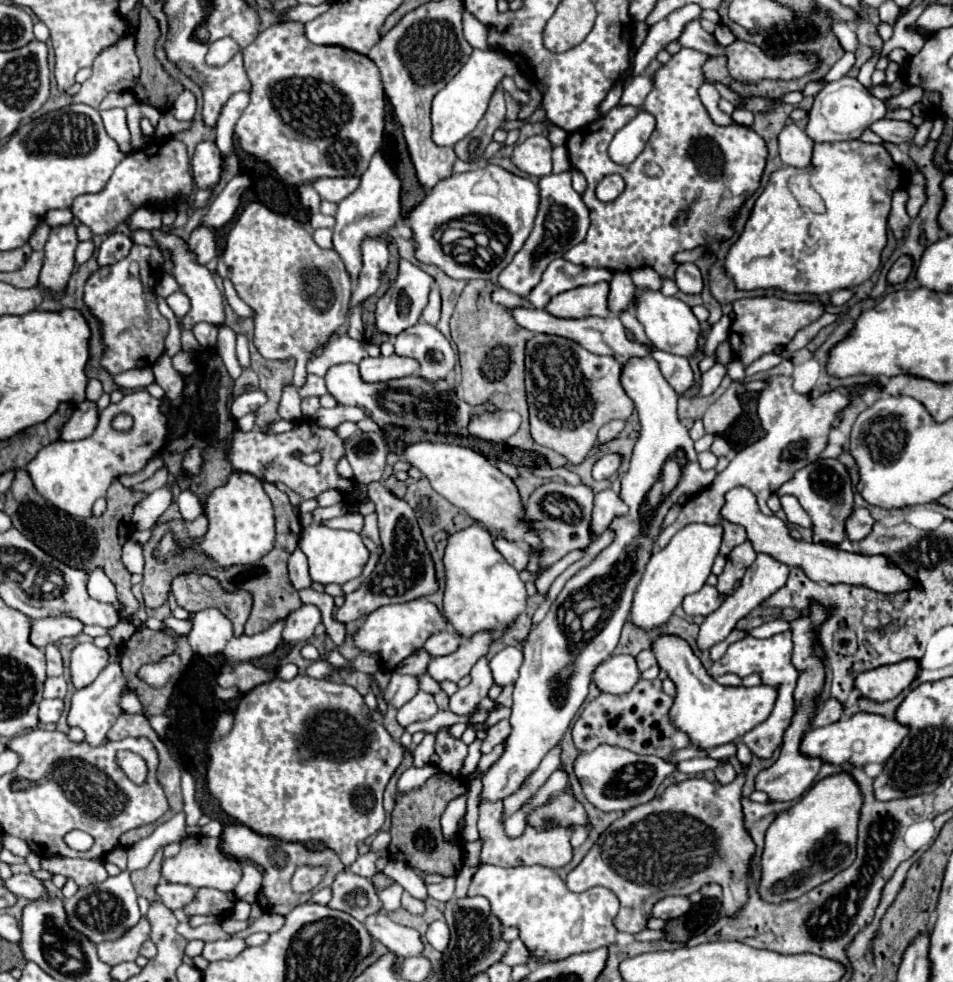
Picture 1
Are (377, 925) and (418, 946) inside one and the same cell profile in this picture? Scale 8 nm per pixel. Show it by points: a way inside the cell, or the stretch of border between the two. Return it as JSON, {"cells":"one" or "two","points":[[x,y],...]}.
{"cells":"one","points":[[396,934]]}

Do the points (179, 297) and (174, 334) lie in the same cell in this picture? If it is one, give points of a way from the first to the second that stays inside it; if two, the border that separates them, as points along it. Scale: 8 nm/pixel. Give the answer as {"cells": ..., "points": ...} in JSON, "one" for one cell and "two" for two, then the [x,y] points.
{"cells":"two","points":[[166,299],[172,312],[181,320]]}

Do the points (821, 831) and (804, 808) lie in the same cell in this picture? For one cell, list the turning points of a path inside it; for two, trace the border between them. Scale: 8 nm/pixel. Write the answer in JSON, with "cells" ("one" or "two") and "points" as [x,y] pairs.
{"cells":"one","points":[[813,819]]}

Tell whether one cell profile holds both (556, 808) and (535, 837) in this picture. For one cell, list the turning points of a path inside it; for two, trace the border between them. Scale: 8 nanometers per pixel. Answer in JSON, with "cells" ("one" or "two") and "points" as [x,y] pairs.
{"cells":"two","points":[[527,825],[541,828],[545,819],[552,819],[557,825],[572,825],[575,827]]}

